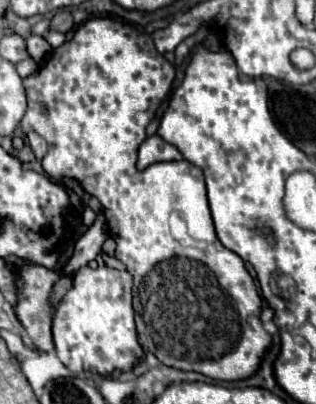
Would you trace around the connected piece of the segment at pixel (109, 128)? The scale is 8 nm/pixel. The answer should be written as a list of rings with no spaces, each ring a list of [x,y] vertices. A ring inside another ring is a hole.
[[[92,17],[76,29],[72,41],[54,49],[50,59],[40,65],[34,75],[24,79],[28,111],[20,121],[20,129],[24,133],[36,131],[48,143],[48,155],[42,159],[48,177],[54,181],[72,177],[84,191],[102,203],[108,219],[108,235],[116,241],[116,259],[126,265],[126,271],[134,281],[132,305],[142,349],[156,355],[166,367],[196,371],[218,381],[240,381],[252,377],[260,369],[260,363],[272,345],[272,337],[262,327],[262,297],[258,295],[244,261],[216,237],[202,169],[186,159],[159,162],[144,171],[136,169],[136,155],[140,143],[146,139],[146,125],[166,97],[175,75],[175,66],[158,55],[152,37],[142,37],[130,25],[110,17]],[[172,211],[180,213],[188,225],[190,237],[204,243],[204,249],[182,247],[170,235],[168,217]]]

